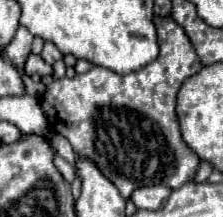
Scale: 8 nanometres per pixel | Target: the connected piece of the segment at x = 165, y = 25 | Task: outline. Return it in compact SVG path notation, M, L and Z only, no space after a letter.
M155 17L159 35L159 57L141 71L119 75L105 67L93 67L73 79L43 77L47 93L41 107L49 125L69 139L75 153L91 159L107 179L111 179L121 195L129 195L137 187L167 185L171 189L193 181L199 157L183 143L175 117L175 93L181 83L195 75L203 65L187 39L185 31L173 21Z

